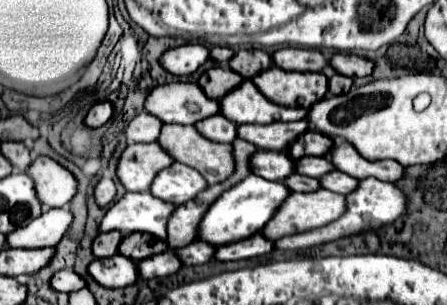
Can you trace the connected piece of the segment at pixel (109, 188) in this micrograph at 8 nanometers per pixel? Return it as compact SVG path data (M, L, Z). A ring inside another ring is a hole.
M101 178L101 182L95 186L95 198L101 208L109 206L115 200L115 194L117 194L117 186L111 178Z

